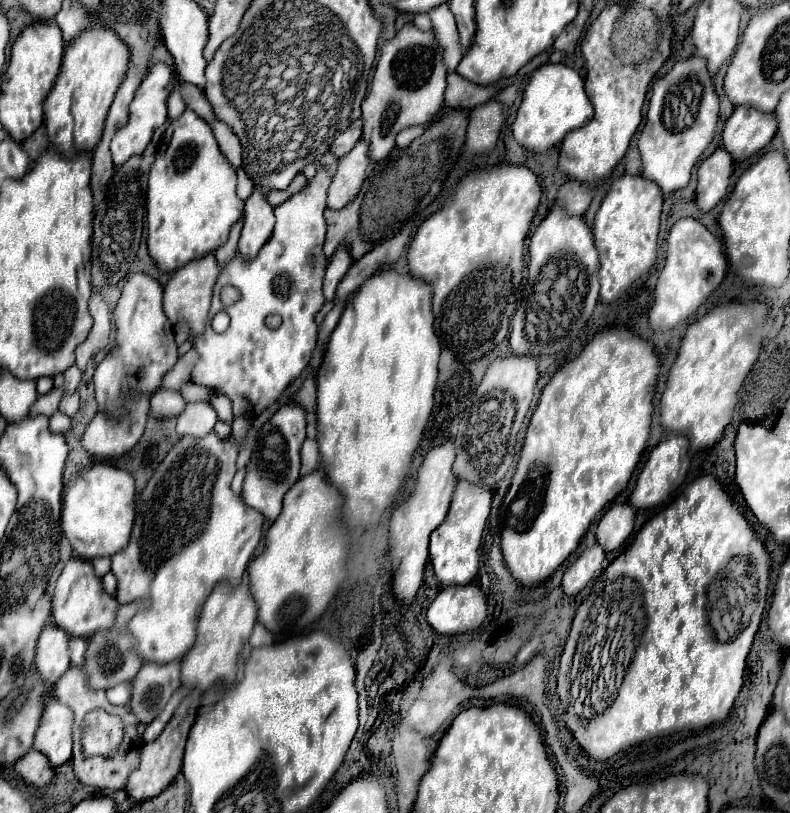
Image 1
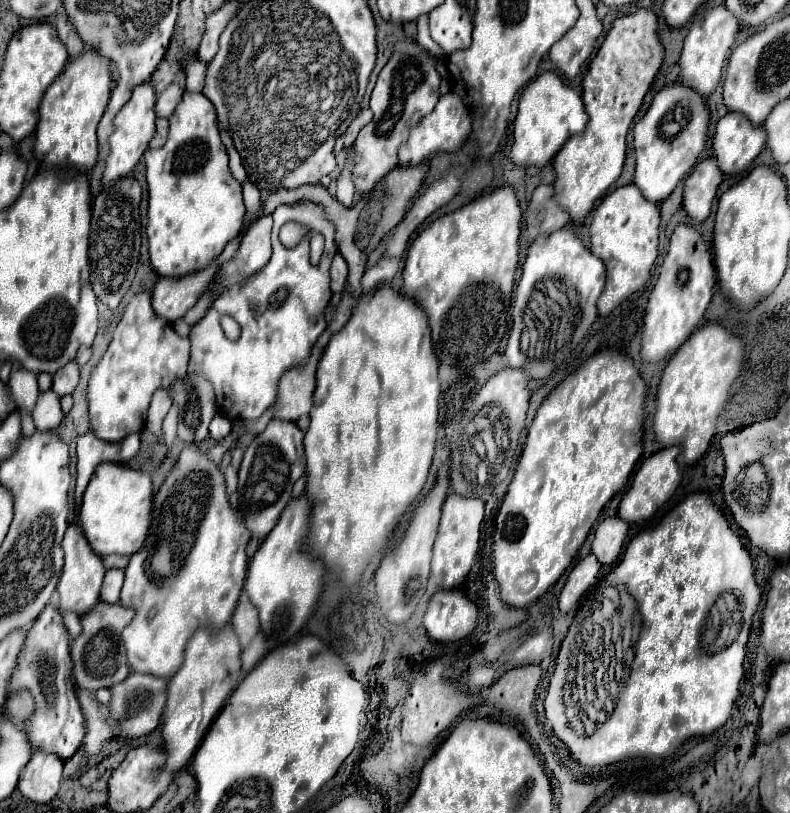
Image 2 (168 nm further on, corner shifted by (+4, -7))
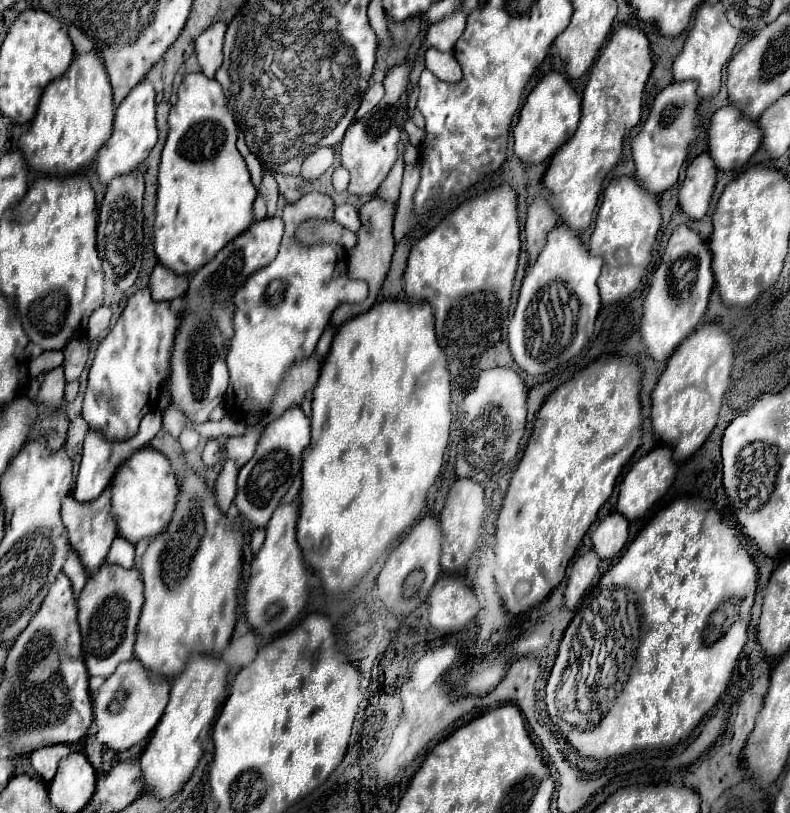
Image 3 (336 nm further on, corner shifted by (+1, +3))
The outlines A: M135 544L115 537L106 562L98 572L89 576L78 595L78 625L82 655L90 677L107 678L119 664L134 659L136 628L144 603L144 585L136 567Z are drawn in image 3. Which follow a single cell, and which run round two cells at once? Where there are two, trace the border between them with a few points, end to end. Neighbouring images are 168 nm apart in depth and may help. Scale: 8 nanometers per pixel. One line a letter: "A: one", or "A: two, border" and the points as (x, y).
A: two, border (106, 562), (116, 564), (122, 568), (135, 566)

